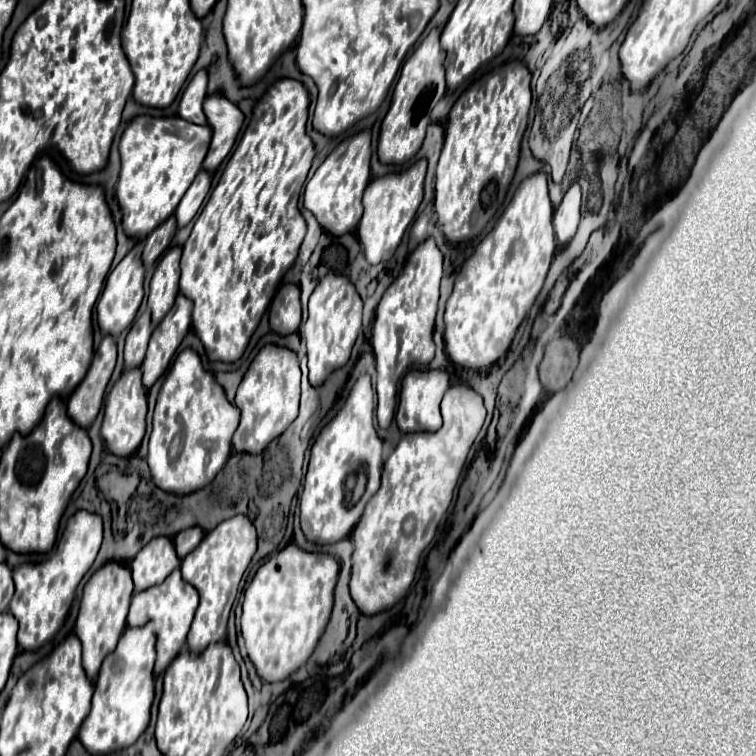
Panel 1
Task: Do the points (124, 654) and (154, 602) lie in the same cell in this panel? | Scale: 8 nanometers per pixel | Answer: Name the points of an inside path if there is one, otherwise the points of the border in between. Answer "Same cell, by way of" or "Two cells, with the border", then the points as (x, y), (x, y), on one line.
Two cells, with the border (127, 626), (140, 627), (145, 626), (148, 622), (153, 622), (156, 633), (155, 647), (157, 652), (153, 669), (155, 677)

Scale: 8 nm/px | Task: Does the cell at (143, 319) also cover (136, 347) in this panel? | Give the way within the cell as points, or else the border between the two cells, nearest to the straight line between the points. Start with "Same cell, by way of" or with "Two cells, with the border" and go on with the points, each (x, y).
Same cell, by way of (141, 338), (135, 344)

